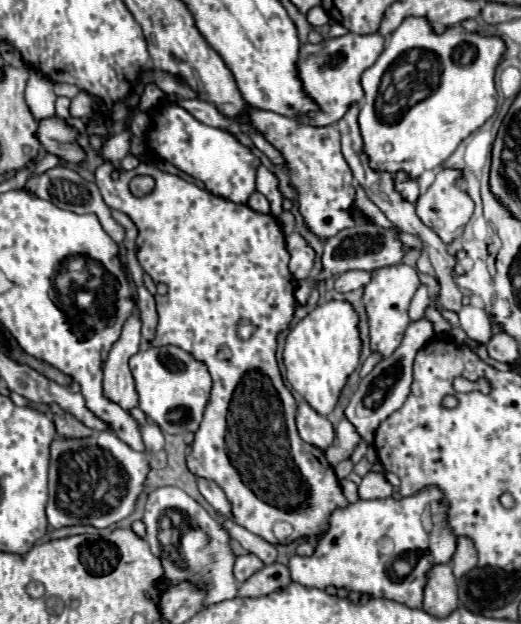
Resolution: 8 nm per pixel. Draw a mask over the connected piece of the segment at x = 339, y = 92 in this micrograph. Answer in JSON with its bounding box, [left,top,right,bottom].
[298,32,386,126]

